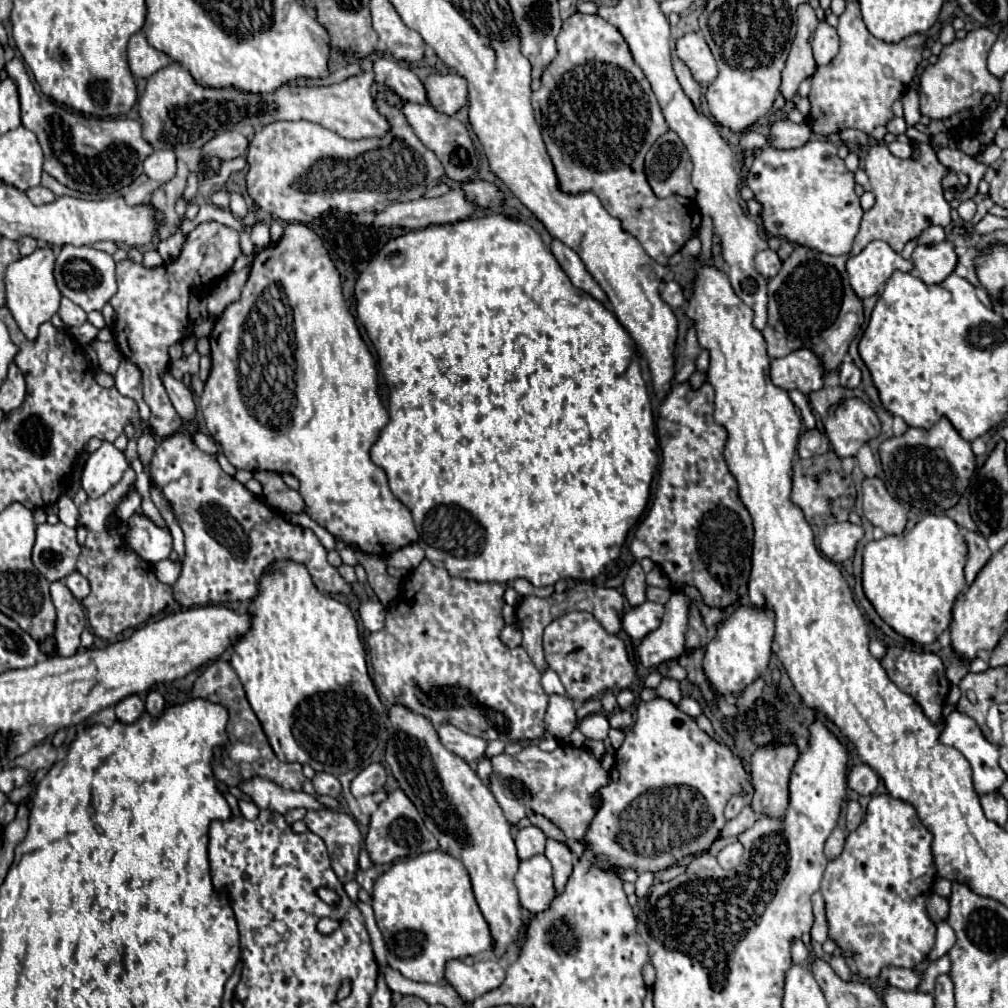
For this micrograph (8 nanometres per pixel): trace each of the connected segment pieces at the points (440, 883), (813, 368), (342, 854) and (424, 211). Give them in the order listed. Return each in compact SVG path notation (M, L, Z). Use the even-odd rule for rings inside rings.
M441 850L395 862L375 880L371 898L387 946L387 964L409 980L439 984L447 960L491 950L489 926L475 902L465 866Z
M803 348L783 358L771 360L771 380L785 392L799 390L803 394L811 394L823 388L825 372L819 358L811 350Z
M321 808L321 810L309 810L305 816L305 824L311 832L323 838L337 878L341 882L353 880L363 842L353 816Z
M449 190L439 198L419 198L411 202L395 202L375 214L377 228L417 230L431 224L451 224L467 218L475 206L465 200L461 190Z

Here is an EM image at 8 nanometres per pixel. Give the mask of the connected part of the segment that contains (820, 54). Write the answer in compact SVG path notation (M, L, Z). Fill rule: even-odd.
M819 22L815 36L813 36L813 54L817 66L829 64L839 52L839 34L827 22Z

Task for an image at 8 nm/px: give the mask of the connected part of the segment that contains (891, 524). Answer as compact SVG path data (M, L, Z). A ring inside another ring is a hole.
M865 478L863 480L863 514L885 534L903 534L907 512L905 508L887 492L883 480Z

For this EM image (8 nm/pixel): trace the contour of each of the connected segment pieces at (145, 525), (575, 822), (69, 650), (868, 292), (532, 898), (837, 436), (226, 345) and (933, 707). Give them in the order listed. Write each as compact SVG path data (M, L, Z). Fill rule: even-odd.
M137 512L127 520L127 524L129 524L129 534L125 542L129 544L129 548L133 548L133 552L137 552L143 560L151 564L169 558L173 542L171 542L171 532L167 528L155 526L149 518Z
M531 744L515 756L501 752L491 758L491 764L493 774L489 778L489 790L511 826L527 818L527 814L541 814L559 826L567 838L587 844L587 828L601 804L599 788L609 784L609 772L595 756L571 744L559 744L553 752L543 752L539 746Z
M61 582L51 584L51 598L57 608L55 642L59 656L73 656L79 650L79 636L85 628L85 612L71 590Z
M883 240L869 242L857 256L847 260L847 274L859 298L879 294L895 270L911 272L913 262L905 260Z
M539 854L523 860L519 872L515 874L515 886L519 890L519 902L531 914L545 912L555 896L551 862Z
M859 398L843 400L833 406L825 418L825 434L839 458L855 456L857 450L871 438L877 438L879 432L881 424L877 414Z
M287 224L285 226L285 234L279 240L277 246L265 248L263 252L259 252L251 264L251 274L247 284L243 286L241 298L233 304L227 306L227 310L223 312L223 316L219 316L219 320L215 320L215 328L209 334L209 342L211 342L211 374L207 378L205 384L205 392L201 394L201 412L205 416L205 424L209 434L213 436L213 440L221 446L223 454L227 456L227 460L237 468L237 470L271 470L271 472L287 472L293 474L299 480L299 494L303 496L305 502L305 514L309 514L319 526L323 526L327 532L331 532L335 538L341 538L347 546L357 548L365 554L371 556L379 556L383 560L387 560L393 552L397 552L403 546L409 546L413 542L417 542L419 534L413 526L411 520L411 512L407 510L407 506L391 492L389 484L387 484L387 474L383 468L379 468L377 464L371 462L369 458L369 448L371 444L377 440L379 430L389 422L389 412L383 408L379 394L377 394L377 368L373 362L373 356L367 348L367 344L363 342L359 328L355 324L355 318L349 314L345 300L343 300L343 292L341 292L341 276L339 270L333 266L329 252L325 250L321 238L307 228L305 224Z
M887 648L887 656L881 660L889 678L909 696L913 696L923 712L937 722L941 718L941 710L945 704L945 696L949 694L949 680L945 678L945 666L937 654L931 652L913 652L905 648Z

